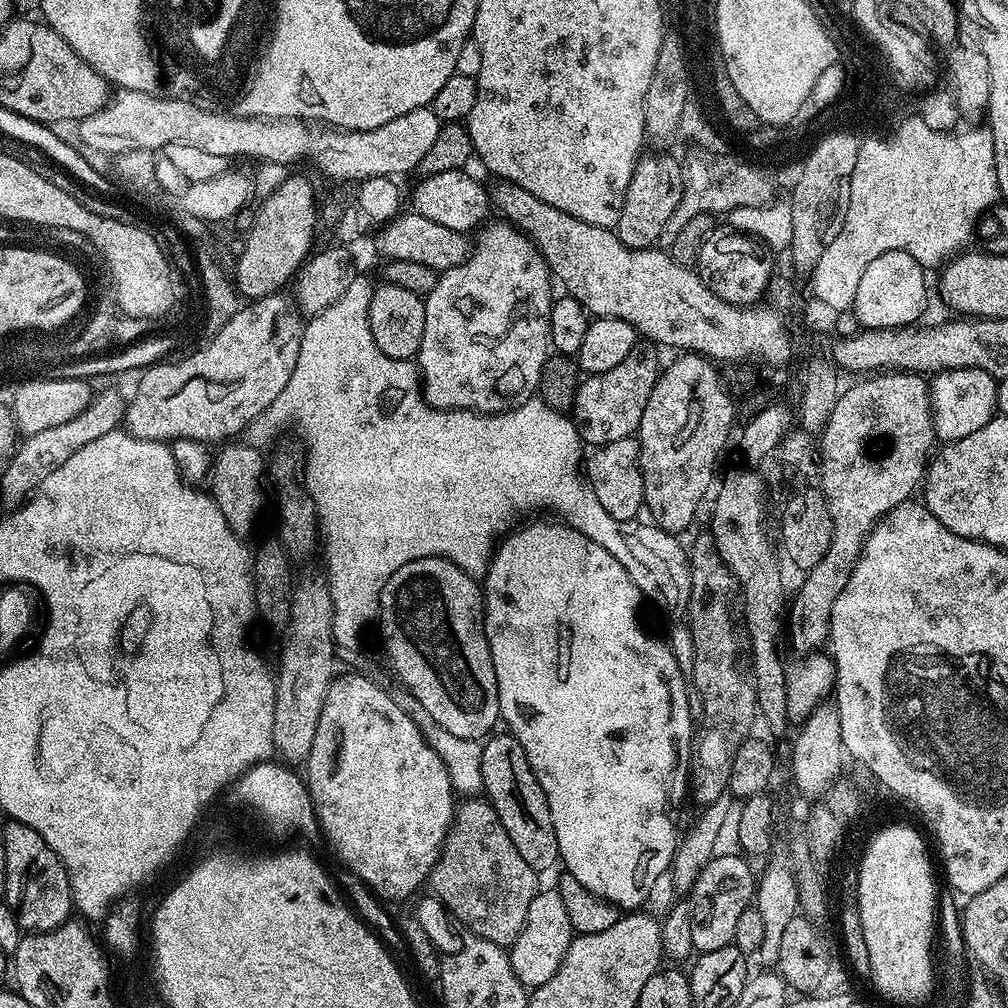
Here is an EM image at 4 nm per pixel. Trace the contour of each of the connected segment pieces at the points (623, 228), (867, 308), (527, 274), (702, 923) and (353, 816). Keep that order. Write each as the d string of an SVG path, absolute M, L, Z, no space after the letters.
M641 155L640 159L636 161L636 169L630 178L630 186L626 186L622 214L618 218L614 229L619 240L624 245L630 246L631 249L653 247L659 241L661 234L666 230L666 222L670 218L670 214L674 214L674 210L678 210L678 202L682 202L683 189L682 164L679 159L676 161L671 160L668 156Z
M902 250L878 254L866 266L858 282L858 294L854 294L851 310L856 313L859 327L907 328L923 321L920 319L928 308L928 280L924 276L927 276L926 269Z
M507 222L499 223L485 223L475 233L475 236L477 236L476 240L474 236L474 250L469 251L466 262L439 273L434 290L430 290L430 294L423 297L424 309L426 310L426 326L422 330L422 346L418 353L418 371L422 381L424 400L432 408L464 408L467 412L507 412L508 409L521 404L523 400L533 399L534 393L539 386L543 364L546 363L550 355L548 319L550 318L550 310L554 299L554 293L552 293L554 277L548 270L544 255L539 252L535 244L523 232L513 228Z
M743 855L713 856L694 881L686 896L686 903L692 909L690 914L690 938L697 953L722 950L732 944L734 929L742 910L753 903L756 894L757 877Z
M337 675L328 687L322 718L314 730L314 742L306 757L306 781L319 820L319 831L332 843L351 875L388 900L404 900L432 874L448 827L458 807L446 766L424 741L418 726L399 711L385 689L364 676Z

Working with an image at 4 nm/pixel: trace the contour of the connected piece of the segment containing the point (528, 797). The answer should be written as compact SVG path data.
M510 734L496 735L489 735L482 744L483 795L494 806L502 826L506 826L506 834L510 834L510 842L514 842L518 854L522 854L526 866L530 866L537 874L544 874L547 868L554 867L560 860L558 834L554 834L554 822L550 818L546 794L538 778L534 778L534 770L518 738Z

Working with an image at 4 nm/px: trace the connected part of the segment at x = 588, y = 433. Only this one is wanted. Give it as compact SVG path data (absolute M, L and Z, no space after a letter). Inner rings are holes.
M637 343L633 352L622 358L622 362L614 366L614 370L606 370L602 374L588 374L579 381L570 415L576 422L581 440L592 446L599 446L639 433L642 410L646 410L650 390L654 390L662 371L660 356L655 351L659 352L651 343Z

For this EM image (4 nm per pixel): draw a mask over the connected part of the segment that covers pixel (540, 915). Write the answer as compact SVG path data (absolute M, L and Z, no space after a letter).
M555 887L548 888L545 892L544 889L537 891L536 897L530 902L526 922L520 933L516 935L516 941L512 943L508 952L510 966L514 970L514 974L518 974L518 982L522 982L529 990L542 986L542 982L550 982L550 978L554 978L554 970L558 970L558 966L570 946L573 935L570 917L566 915L566 905L562 902L559 891Z

